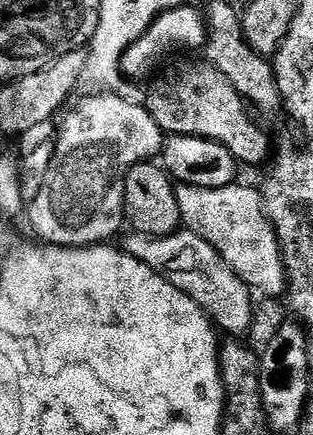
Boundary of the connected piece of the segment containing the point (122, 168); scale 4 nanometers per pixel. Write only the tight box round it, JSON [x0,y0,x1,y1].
[29,91,165,251]

